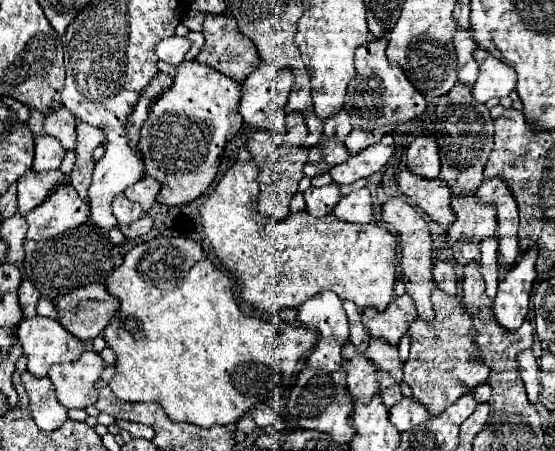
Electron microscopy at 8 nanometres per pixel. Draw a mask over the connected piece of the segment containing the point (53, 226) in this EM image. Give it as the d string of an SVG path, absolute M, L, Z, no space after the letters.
M62 183L54 187L54 191L34 207L34 211L26 213L24 219L28 223L28 239L40 241L64 233L66 229L78 227L86 223L90 217L90 207L78 197L70 183Z

